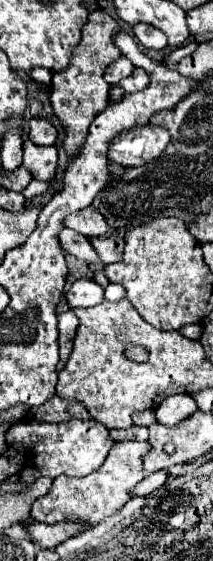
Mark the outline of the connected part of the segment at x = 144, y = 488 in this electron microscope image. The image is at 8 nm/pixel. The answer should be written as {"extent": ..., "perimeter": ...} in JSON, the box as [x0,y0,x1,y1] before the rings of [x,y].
{"extent":[131,470,169,496],"perimeter":[[[165,470],[155,472],[155,474],[149,474],[149,476],[145,476],[145,478],[131,490],[131,494],[133,494],[133,496],[149,496],[153,490],[157,490],[159,486],[165,484],[167,476],[169,476],[169,474],[167,474]]]}

